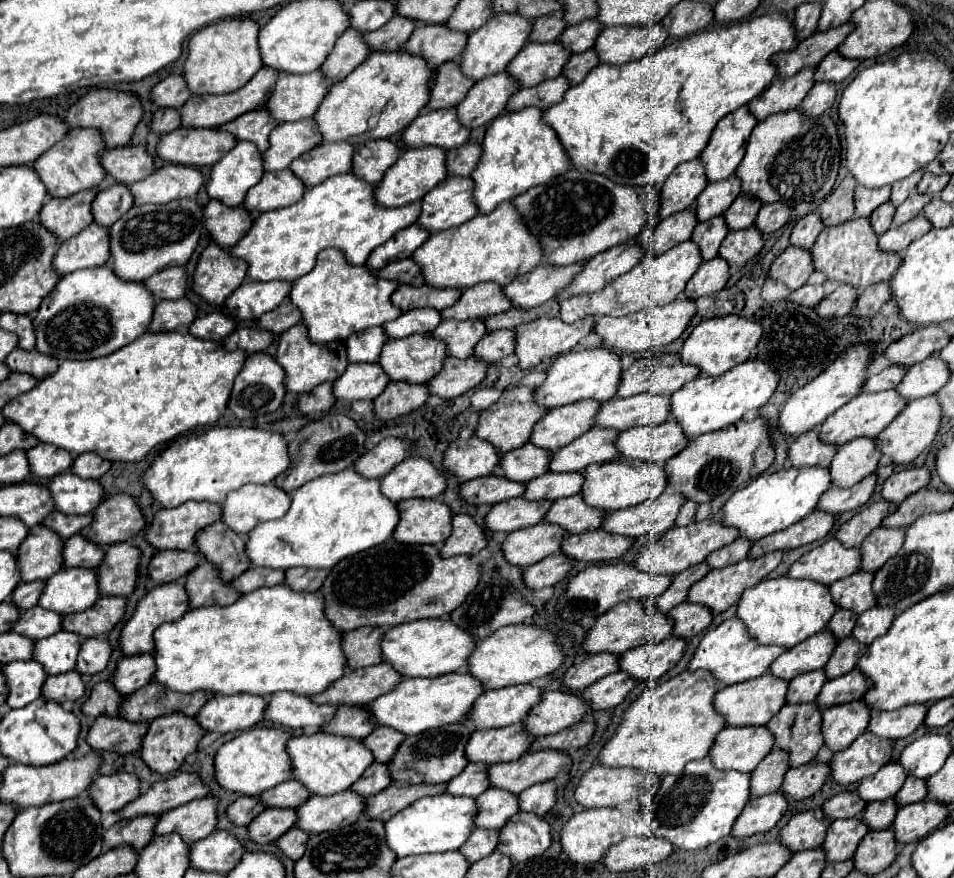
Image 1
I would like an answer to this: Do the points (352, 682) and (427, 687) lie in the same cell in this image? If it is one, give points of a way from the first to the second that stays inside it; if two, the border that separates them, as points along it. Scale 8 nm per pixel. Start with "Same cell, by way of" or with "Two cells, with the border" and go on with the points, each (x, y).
Two cells, with the border (368, 706), (376, 698), (382, 696), (382, 694), (387, 694), (394, 690), (400, 682), (404, 681), (405, 677)

